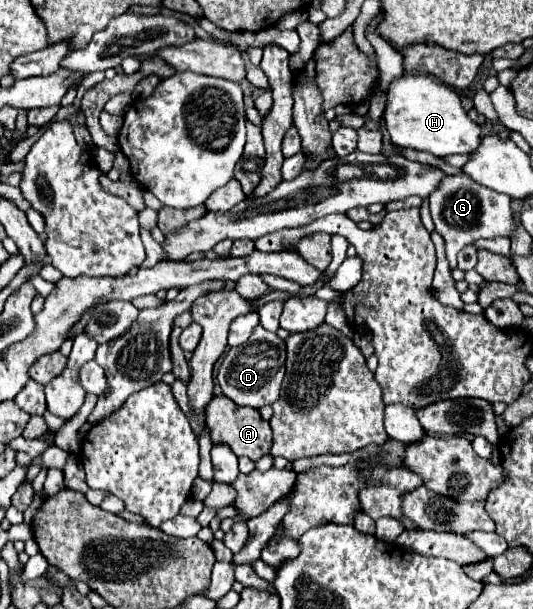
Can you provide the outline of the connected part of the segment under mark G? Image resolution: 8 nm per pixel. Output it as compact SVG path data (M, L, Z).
M464 174L446 176L446 180L442 180L440 188L430 194L430 214L436 224L436 230L446 240L446 258L452 270L458 268L456 256L466 244L472 244L478 238L498 238L498 236L512 238L514 236L516 220L510 204L512 204L510 196L494 192L492 188L486 188Z

